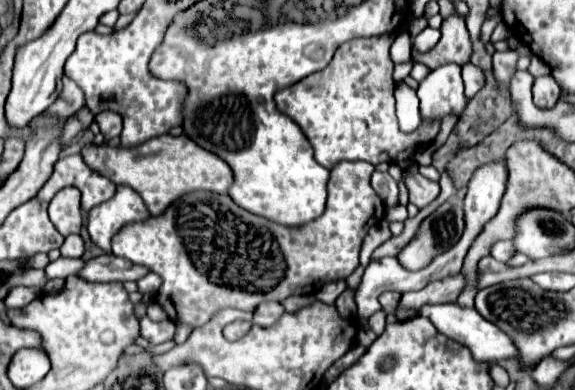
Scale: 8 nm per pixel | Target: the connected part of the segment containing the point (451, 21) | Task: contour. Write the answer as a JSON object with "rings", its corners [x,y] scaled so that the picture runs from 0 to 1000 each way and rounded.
{"rings":[[[779,41],[769,56],[769,97],[765,108],[744,128],[744,133],[723,133],[717,128],[720,159],[734,159],[744,174],[758,174],[765,164],[793,159],[793,164],[810,164],[817,159],[821,138],[821,108],[810,77],[807,41]]]}

